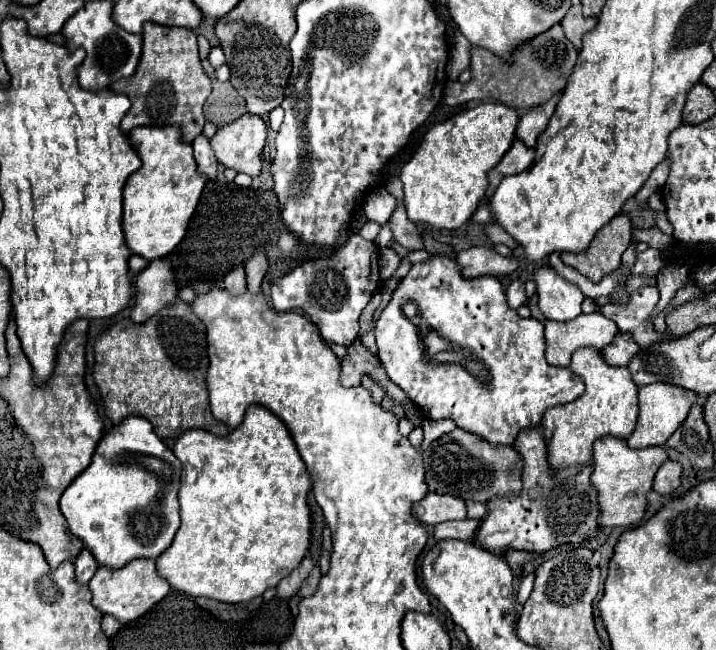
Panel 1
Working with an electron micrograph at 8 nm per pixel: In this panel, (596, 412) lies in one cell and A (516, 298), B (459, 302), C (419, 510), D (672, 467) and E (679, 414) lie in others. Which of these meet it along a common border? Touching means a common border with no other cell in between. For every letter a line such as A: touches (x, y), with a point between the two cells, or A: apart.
A: apart
B: touches (568, 401)
C: apart
D: apart
E: touches (637, 413)

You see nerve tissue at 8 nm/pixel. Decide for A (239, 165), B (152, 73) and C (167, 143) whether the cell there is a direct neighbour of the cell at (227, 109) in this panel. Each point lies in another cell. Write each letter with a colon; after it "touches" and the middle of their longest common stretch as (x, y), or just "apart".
A: touches (232, 121)
B: touches (210, 89)
C: apart

